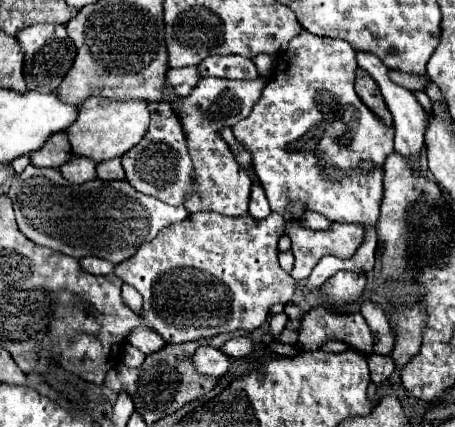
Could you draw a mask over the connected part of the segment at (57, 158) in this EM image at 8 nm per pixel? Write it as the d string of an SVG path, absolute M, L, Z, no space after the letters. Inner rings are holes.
M60 132L56 136L52 136L52 140L48 140L48 144L44 144L44 148L40 148L40 152L30 154L32 164L38 168L60 168L62 164L66 164L72 156L70 144L68 144L68 134Z

